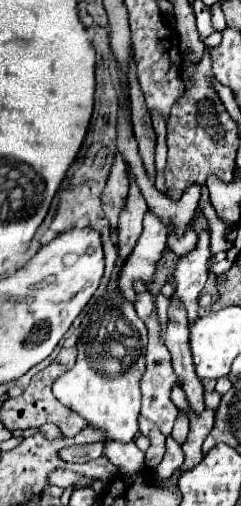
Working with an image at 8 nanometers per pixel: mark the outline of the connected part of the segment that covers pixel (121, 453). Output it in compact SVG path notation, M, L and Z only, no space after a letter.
M105 442L103 456L123 474L133 474L145 466L145 452L141 452L135 442Z

